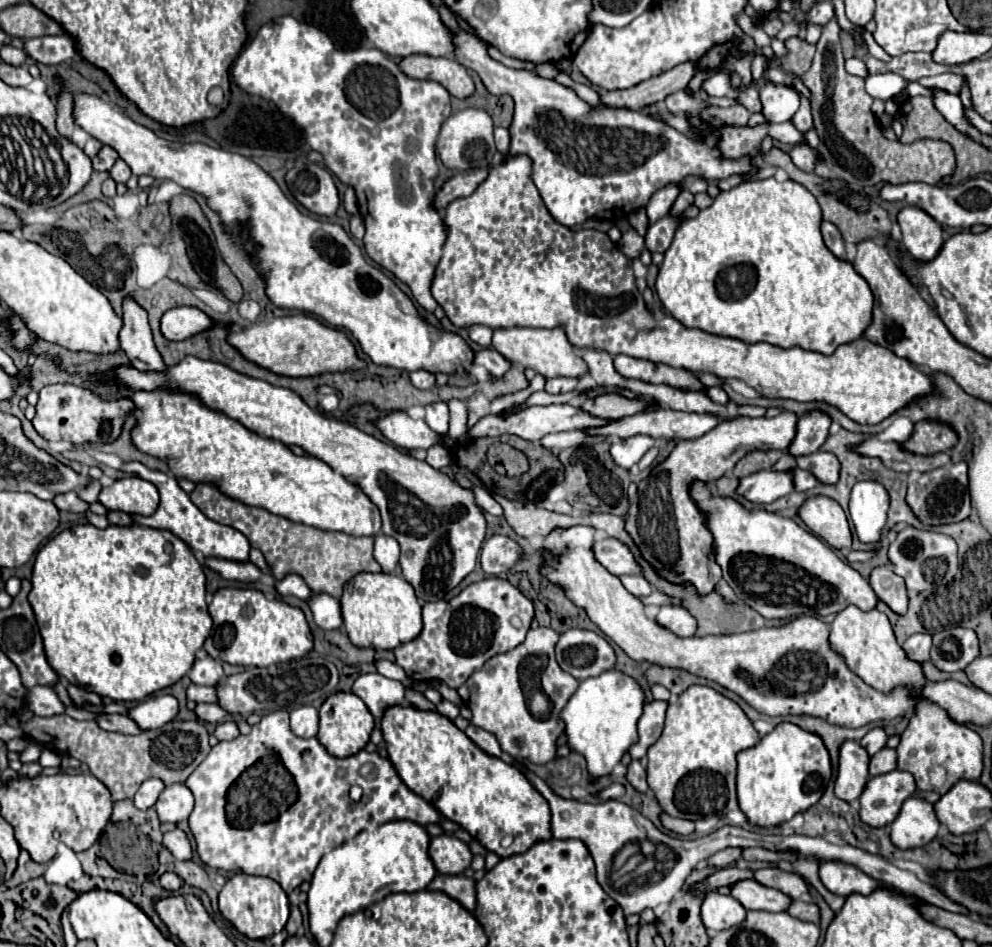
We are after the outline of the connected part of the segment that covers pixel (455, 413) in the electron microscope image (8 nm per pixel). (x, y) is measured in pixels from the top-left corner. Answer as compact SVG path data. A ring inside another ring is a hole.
M451 399L449 401L449 412L449 437L451 439L459 439L459 437L467 435L467 431L469 431L469 427L467 427L467 415L469 415L469 411L465 407L465 402Z

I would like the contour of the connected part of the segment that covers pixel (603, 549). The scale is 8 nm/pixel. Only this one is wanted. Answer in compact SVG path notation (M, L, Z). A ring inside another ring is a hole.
M601 539L593 543L593 557L599 561L611 575L639 575L641 569L635 563L629 549L617 539Z

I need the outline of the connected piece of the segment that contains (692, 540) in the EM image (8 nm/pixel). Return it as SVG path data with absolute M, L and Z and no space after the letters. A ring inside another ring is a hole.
M735 403L727 405L730 418L719 421L707 435L675 445L673 453L639 483L639 501L631 505L629 521L625 521L625 529L641 549L643 559L649 561L663 579L677 585L691 583L699 595L709 595L717 589L721 567L717 567L713 559L713 537L705 531L705 523L701 523L701 515L697 515L697 507L693 507L689 499L689 479L715 481L717 475L731 471L735 463L753 449L787 451L797 433L797 415L793 411L783 411L777 417L743 417L736 406Z

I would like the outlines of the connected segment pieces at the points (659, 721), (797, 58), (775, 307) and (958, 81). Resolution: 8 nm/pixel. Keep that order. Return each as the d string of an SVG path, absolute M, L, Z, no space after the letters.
M665 701L645 703L645 711L639 723L639 741L629 749L629 755L633 759L643 759L647 755L647 749L661 737L665 725L665 709L667 709Z
M787 39L785 41L787 49L789 49L789 55L783 57L783 59L777 59L779 65L785 69L785 71L791 71L795 75L803 75L807 71L807 67L811 65L813 61L813 53L815 49L807 47L807 41L803 39Z
M769 177L769 179L761 179L761 181L747 181L729 191L721 191L715 197L711 207L703 209L695 219L687 219L681 223L681 227L677 229L677 233L673 237L671 247L665 251L665 259L659 267L659 275L655 281L655 289L663 303L663 309L671 317L675 317L679 323L683 323L685 327L697 327L697 329L713 333L713 335L735 337L745 343L765 341L765 343L771 343L777 347L805 347L807 351L821 351L821 353L829 355L829 351L835 351L841 343L851 343L853 339L861 337L861 331L865 331L865 327L869 325L869 319L871 319L873 295L869 291L869 285L865 283L865 279L861 279L861 275L857 275L853 265L837 259L825 247L819 227L821 227L821 207L817 203L815 195L811 195L803 185L799 185L791 179L779 183L775 177Z
M945 73L945 75L923 77L921 85L927 89L941 89L941 91L945 89L953 95L959 95L963 89L963 79L959 75Z

